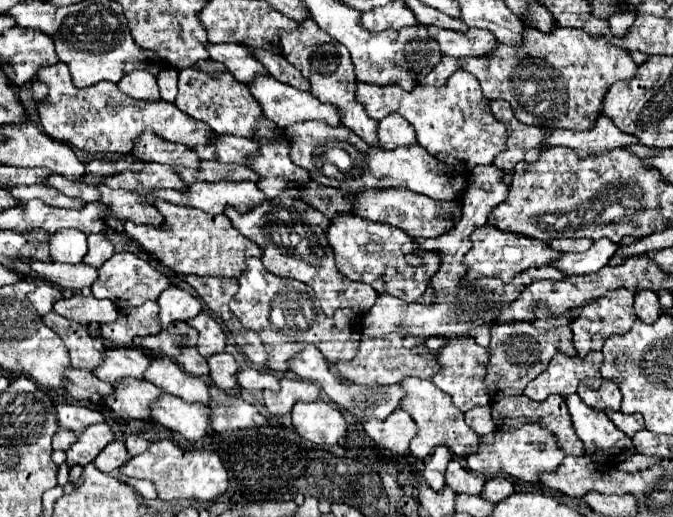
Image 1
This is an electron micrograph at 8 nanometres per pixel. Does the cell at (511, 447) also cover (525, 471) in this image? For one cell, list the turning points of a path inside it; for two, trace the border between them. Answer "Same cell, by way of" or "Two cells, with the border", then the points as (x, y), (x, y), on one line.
Same cell, by way of (513, 468)

